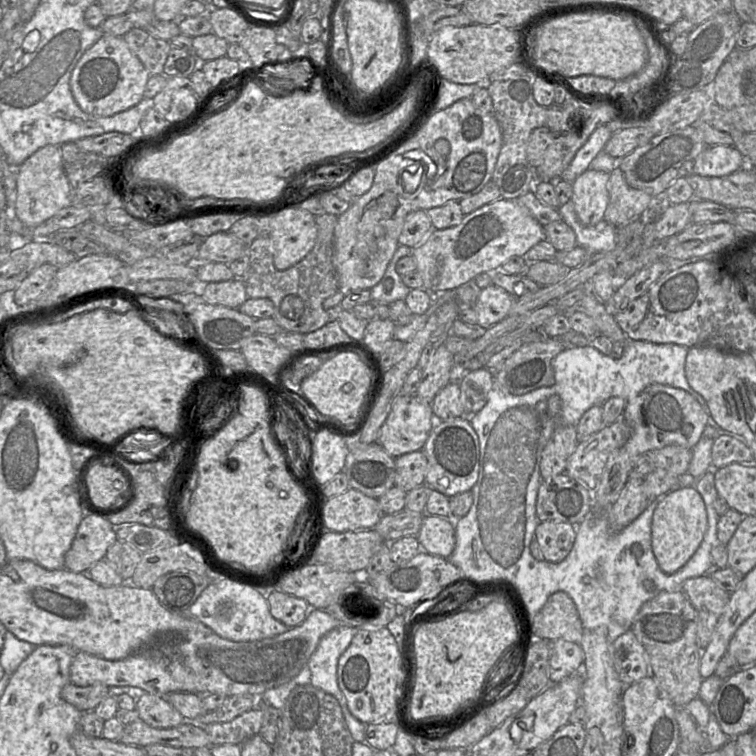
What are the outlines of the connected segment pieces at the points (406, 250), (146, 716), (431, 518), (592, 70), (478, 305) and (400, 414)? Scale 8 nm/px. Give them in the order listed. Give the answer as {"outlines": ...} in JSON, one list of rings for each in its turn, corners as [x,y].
{"outlines":[[[[398,245],[381,281],[370,289],[371,300],[380,304],[391,304],[396,300],[405,300],[412,290],[404,284],[401,275],[396,271],[398,260],[406,255],[412,255],[413,248]]],[[[143,691],[136,701],[137,717],[154,728],[171,728],[186,720],[166,699],[165,696]]],[[[424,512],[417,538],[423,551],[448,559],[455,548],[454,518]]],[[[557,13],[532,25],[525,36],[528,57],[547,70],[557,70],[567,77],[595,75],[615,81],[636,74],[648,61],[648,49],[638,26],[625,15],[612,13]]],[[[494,284],[481,289],[473,304],[478,317],[477,324],[487,329],[500,322],[509,315],[514,300],[504,288]]],[[[416,394],[400,395],[376,442],[393,458],[422,450],[436,422],[431,403]]]]}

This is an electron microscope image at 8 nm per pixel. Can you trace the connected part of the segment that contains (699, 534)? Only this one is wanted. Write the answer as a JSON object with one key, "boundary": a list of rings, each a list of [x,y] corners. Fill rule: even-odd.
{"boundary":[[[695,486],[676,487],[663,496],[652,520],[652,548],[660,569],[667,574],[681,569],[700,546],[707,527],[705,503]]]}

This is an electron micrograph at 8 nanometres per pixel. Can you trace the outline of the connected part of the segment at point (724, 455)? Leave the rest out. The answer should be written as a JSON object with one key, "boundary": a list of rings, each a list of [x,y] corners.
{"boundary":[[[731,435],[718,436],[712,445],[712,469],[719,469],[731,463],[754,464],[751,449]]]}

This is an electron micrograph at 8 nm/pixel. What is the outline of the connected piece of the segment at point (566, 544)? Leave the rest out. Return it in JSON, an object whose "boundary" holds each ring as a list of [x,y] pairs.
{"boundary":[[[540,521],[535,530],[535,538],[544,560],[559,563],[572,550],[576,539],[576,525],[563,521]]]}

